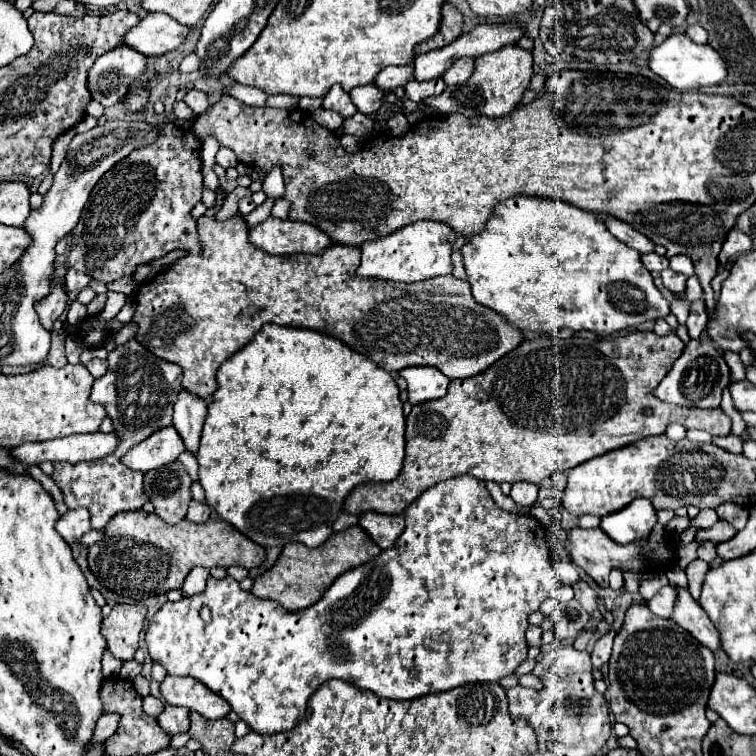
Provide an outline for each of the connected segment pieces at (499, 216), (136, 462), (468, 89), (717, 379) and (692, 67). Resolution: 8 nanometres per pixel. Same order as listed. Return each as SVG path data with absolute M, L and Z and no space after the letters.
M527 194L513 196L495 208L483 232L461 246L461 254L475 302L495 310L522 331L557 332L561 328L571 328L609 336L643 322L655 322L669 314L669 302L653 284L649 270L641 264L641 254L617 242L617 238L605 230L597 214L569 206L569 202Z
M167 426L167 428L153 432L145 442L139 442L137 446L133 446L121 458L121 462L131 470L147 472L147 470L153 470L167 462L177 460L177 456L183 450L185 446L183 446L179 432L173 426Z
M509 44L497 52L479 56L475 60L475 72L467 82L457 84L457 86L447 86L439 96L431 96L425 102L441 114L461 112L467 118L479 118L479 116L503 118L521 104L523 92L529 88L531 76L533 76L531 52L523 50L515 44Z
M691 340L683 354L677 358L669 374L661 380L655 390L655 396L663 402L671 402L687 408L719 408L721 392L729 384L729 368L713 342L695 342Z
M671 34L669 38L665 38L663 44L655 46L651 50L649 68L655 74L659 74L665 82L669 82L669 86L673 86L677 90L685 90L685 92L687 90L701 90L701 88L717 86L717 84L725 82L725 78L729 74L727 64L717 54L717 50L713 50L713 46L695 44L685 34Z

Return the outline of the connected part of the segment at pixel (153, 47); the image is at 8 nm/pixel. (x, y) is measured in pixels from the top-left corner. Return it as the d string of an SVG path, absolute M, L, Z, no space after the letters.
M149 12L137 26L133 26L123 44L139 50L145 56L161 56L177 50L187 38L191 28L173 22L167 14Z

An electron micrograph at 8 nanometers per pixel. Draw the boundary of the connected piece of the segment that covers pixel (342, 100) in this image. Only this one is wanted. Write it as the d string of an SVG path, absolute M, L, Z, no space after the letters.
M339 84L331 86L331 90L325 94L325 98L323 98L323 108L325 108L325 110L335 110L335 112L339 112L343 118L349 118L349 116L353 116L353 114L357 112L357 108L355 108L355 104L351 102L349 94L347 94Z

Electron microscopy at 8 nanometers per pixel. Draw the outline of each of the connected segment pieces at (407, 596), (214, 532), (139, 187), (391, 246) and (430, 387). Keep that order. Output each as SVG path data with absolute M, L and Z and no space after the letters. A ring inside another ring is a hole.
M455 476L455 478L443 480L435 486L431 486L405 510L405 518L407 518L405 532L397 538L395 546L383 550L377 558L369 560L367 564L361 564L361 566L341 574L335 580L335 584L329 588L325 598L321 598L317 604L313 604L305 610L289 612L273 600L257 598L251 592L241 590L239 582L233 580L231 576L225 576L223 580L209 578L207 588L201 594L183 596L179 602L165 602L157 610L157 614L151 618L147 634L145 634L151 660L159 662L167 670L167 674L191 676L191 678L203 682L215 694L225 698L231 704L231 708L237 712L237 716L251 726L251 730L261 732L261 734L277 734L277 732L295 728L305 716L309 696L317 690L317 686L321 686L329 678L347 678L355 686L371 690L381 698L413 700L413 698L419 698L419 696L425 696L431 692L443 692L443 690L457 688L457 686L469 684L469 682L499 682L503 676L513 674L515 668L523 660L527 660L529 644L525 642L525 630L529 626L529 620L527 620L529 614L539 610L541 602L545 598L549 598L553 594L553 590L559 586L557 572L551 566L551 550L547 546L547 532L543 530L543 526L531 516L511 514L507 510L501 510L493 502L489 490L485 488L485 482L477 480L473 476ZM205 604L211 608L211 614L213 614L211 624L205 624L199 618L199 610Z
M141 510L121 512L105 528L105 540L89 548L89 568L93 574L121 596L141 600L139 596L157 596L173 588L181 588L185 576L195 566L243 566L247 570L261 566L265 560L265 548L249 542L237 528L227 522L213 518L205 524L193 524L181 520L167 524L155 512L147 514Z
M161 124L161 128L163 128L163 134L161 134L161 138L155 144L145 146L141 150L135 150L125 160L117 162L101 178L101 182L97 182L89 202L85 204L85 210L83 210L77 226L73 228L73 246L69 248L67 262L65 262L67 268L75 268L77 272L85 272L89 276L95 276L95 280L101 280L101 282L107 284L107 282L113 282L117 278L131 276L139 264L147 264L147 262L151 262L155 258L161 258L161 256L165 256L165 254L169 254L173 250L185 250L187 254L201 254L201 242L199 242L199 234L197 234L197 220L191 216L193 206L201 200L201 186L203 186L203 178L201 178L201 142L191 134L191 130L181 130L181 128L175 128L173 124Z
M421 220L409 224L385 238L365 242L361 246L361 264L357 276L363 278L383 278L395 282L417 282L425 278L435 278L441 274L451 274L451 250L455 242L455 232L443 222Z
M429 366L405 368L399 372L399 376L405 378L407 382L411 404L419 404L425 400L437 400L447 394L449 378L445 378L445 374L441 374L437 368L429 368Z

